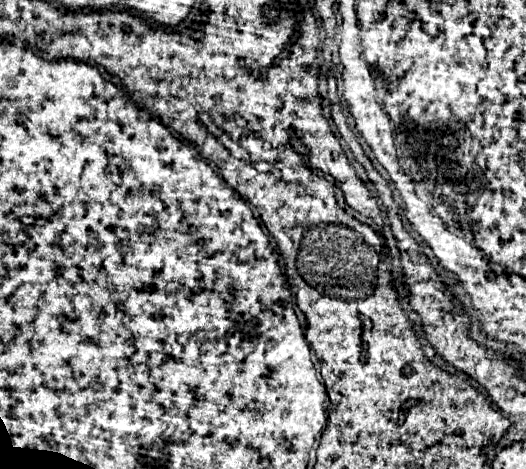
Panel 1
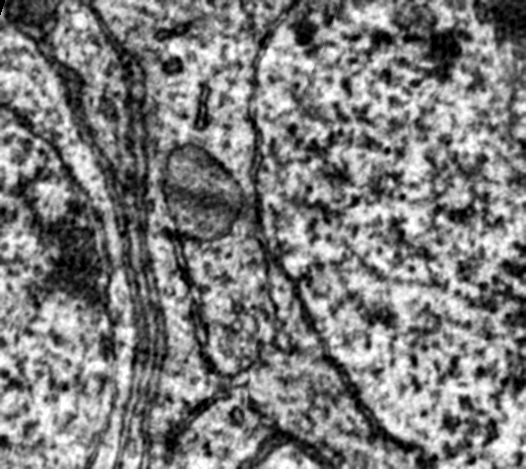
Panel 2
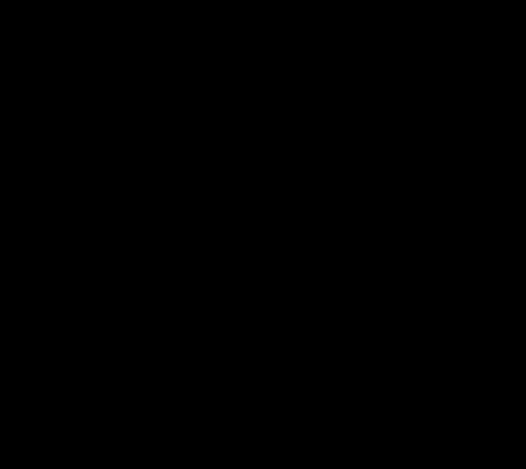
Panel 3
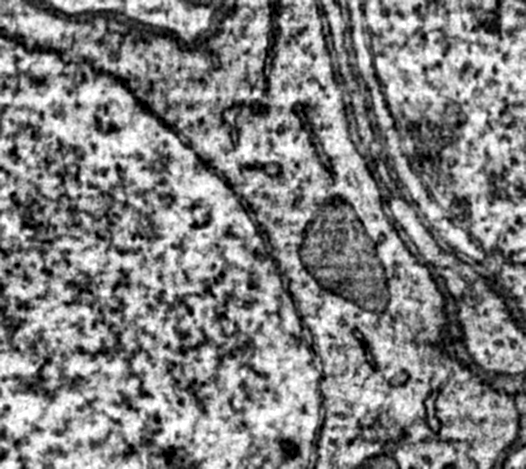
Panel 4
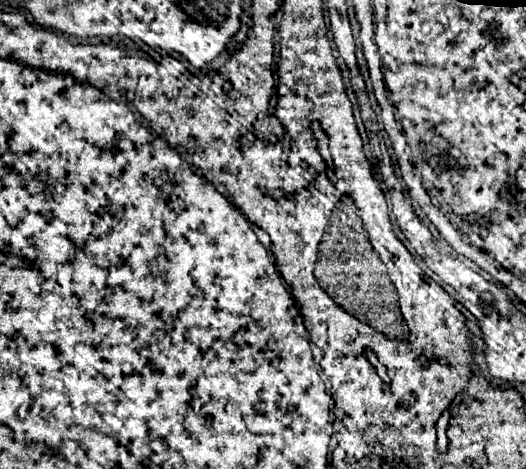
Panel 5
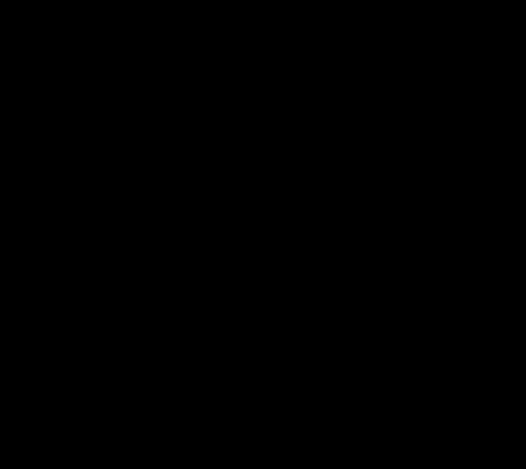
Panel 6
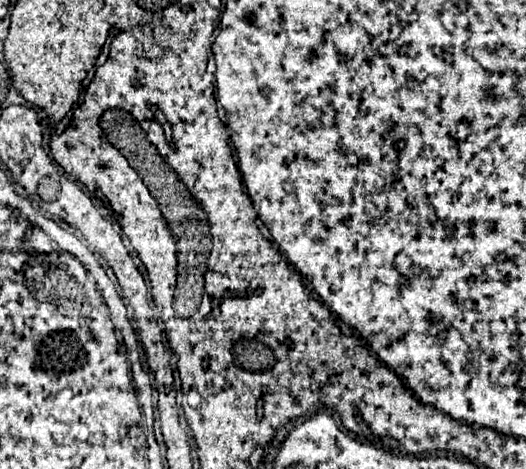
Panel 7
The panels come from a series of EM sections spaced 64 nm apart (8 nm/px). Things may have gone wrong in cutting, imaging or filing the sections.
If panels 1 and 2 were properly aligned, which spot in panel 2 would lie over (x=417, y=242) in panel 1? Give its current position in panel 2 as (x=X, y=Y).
(x=121, y=187)

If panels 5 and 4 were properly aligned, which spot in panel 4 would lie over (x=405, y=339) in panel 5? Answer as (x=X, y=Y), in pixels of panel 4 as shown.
(x=394, y=320)

